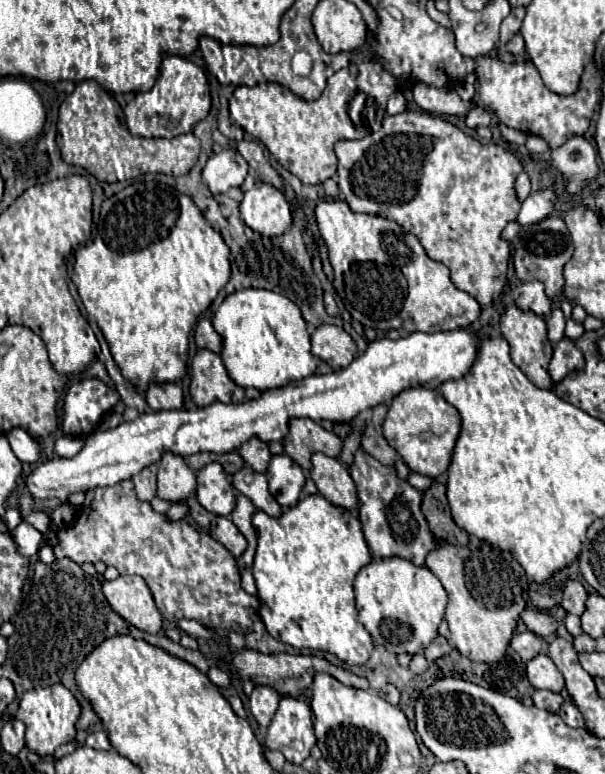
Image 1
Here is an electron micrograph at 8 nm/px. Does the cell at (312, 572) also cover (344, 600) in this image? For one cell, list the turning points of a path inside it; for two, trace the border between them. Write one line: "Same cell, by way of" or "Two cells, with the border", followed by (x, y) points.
Same cell, by way of (332, 583)

